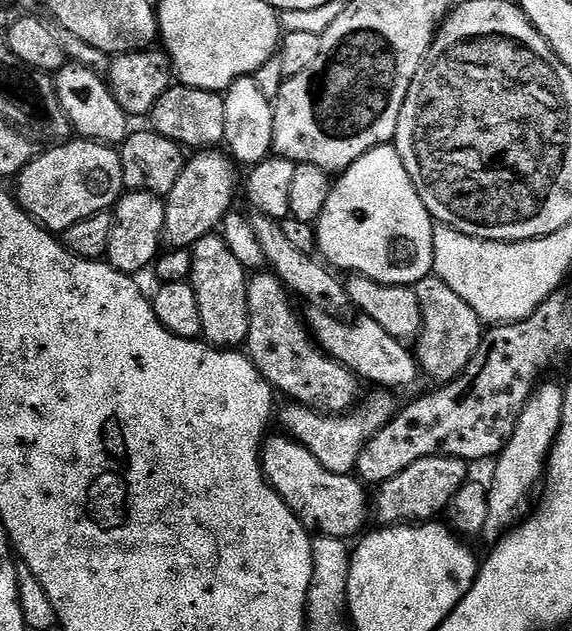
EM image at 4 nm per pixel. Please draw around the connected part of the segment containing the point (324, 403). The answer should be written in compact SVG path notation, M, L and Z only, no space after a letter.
M257 273L250 278L247 289L249 324L243 344L249 360L261 378L273 386L274 392L281 394L282 391L294 404L310 407L322 415L344 415L354 410L358 402L357 376L315 344L292 302L290 292L276 275Z

